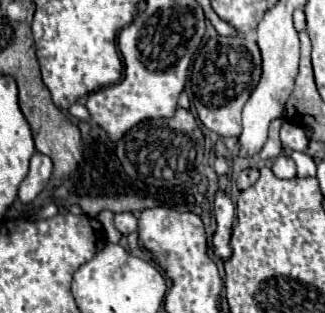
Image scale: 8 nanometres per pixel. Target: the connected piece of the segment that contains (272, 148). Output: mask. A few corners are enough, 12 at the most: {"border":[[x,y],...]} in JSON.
{"border":[[273,119],[269,137],[259,159],[273,159],[281,153],[279,129],[283,119]]}

